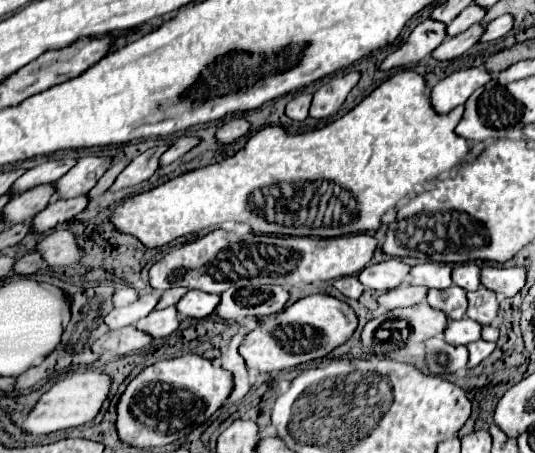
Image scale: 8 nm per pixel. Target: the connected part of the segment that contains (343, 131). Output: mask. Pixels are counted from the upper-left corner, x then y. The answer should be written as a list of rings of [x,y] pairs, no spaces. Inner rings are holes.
[[[411,70],[399,72],[345,116],[323,128],[305,134],[287,134],[283,126],[267,126],[253,134],[235,156],[191,170],[149,192],[127,198],[113,210],[109,222],[117,232],[135,236],[145,248],[161,248],[175,238],[229,220],[247,222],[255,234],[277,234],[277,230],[281,230],[281,236],[293,232],[303,236],[307,230],[305,236],[335,238],[345,236],[345,232],[377,230],[347,226],[381,226],[381,216],[389,208],[395,208],[417,184],[441,172],[449,172],[469,152],[469,142],[455,134],[463,106],[439,116],[423,90],[425,80],[419,74]],[[283,182],[313,182],[303,184],[303,190],[307,190],[307,206],[297,212],[297,218],[285,220],[283,224],[269,224],[257,218],[251,210],[251,194]]]

